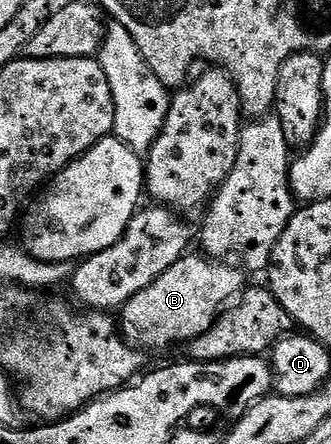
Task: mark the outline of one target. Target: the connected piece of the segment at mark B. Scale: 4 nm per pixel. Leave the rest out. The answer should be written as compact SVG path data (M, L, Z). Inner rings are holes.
M193 255L182 256L175 266L159 274L151 286L139 290L139 294L120 309L119 331L134 348L148 353L165 352L176 344L188 345L190 340L212 328L226 305L246 287L247 276L240 267L232 268L232 263Z

